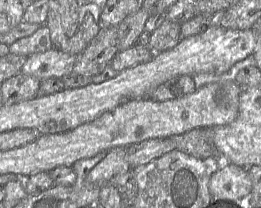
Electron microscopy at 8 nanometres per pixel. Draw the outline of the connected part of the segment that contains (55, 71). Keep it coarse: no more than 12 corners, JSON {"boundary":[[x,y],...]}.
{"boundary":[[54,47],[27,57],[21,73],[44,80],[71,74],[77,56]]}

